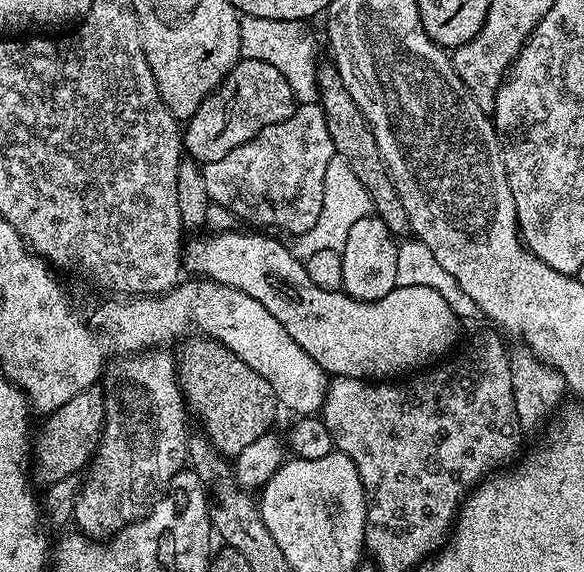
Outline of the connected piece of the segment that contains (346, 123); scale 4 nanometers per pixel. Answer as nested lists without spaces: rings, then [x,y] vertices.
[[[321,66],[316,72],[316,77],[320,108],[324,111],[326,129],[330,129],[330,141],[334,145],[336,154],[342,157],[342,161],[346,161],[346,165],[350,165],[354,177],[358,177],[358,181],[362,181],[362,189],[366,189],[366,193],[370,193],[373,212],[385,222],[386,229],[395,237],[411,236],[410,217],[406,213],[406,209],[402,209],[402,201],[394,189],[394,181],[390,181],[388,170],[378,153],[378,145],[374,141],[374,133],[370,129],[366,117],[358,109],[358,105],[354,105],[354,97],[350,97],[335,66]]]

